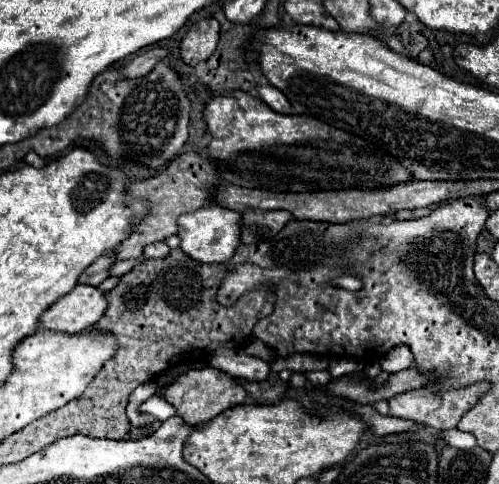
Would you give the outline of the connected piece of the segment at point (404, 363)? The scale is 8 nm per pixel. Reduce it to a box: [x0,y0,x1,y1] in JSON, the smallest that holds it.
[381,345,413,373]

